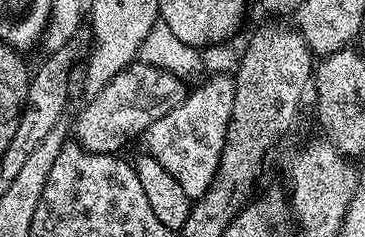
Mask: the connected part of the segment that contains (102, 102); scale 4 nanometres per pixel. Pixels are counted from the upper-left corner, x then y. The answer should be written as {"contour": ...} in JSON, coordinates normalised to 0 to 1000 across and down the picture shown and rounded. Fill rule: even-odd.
{"contour":[[[370,253],[367,270],[340,283],[271,392],[255,397],[247,430],[214,477],[214,498],[197,527],[197,561],[211,608],[255,646],[321,650],[323,629],[353,578],[397,565],[400,540],[427,502],[449,502],[471,451],[482,451],[507,418],[512,363],[499,363],[501,329],[460,291],[414,274],[408,257]]]}

